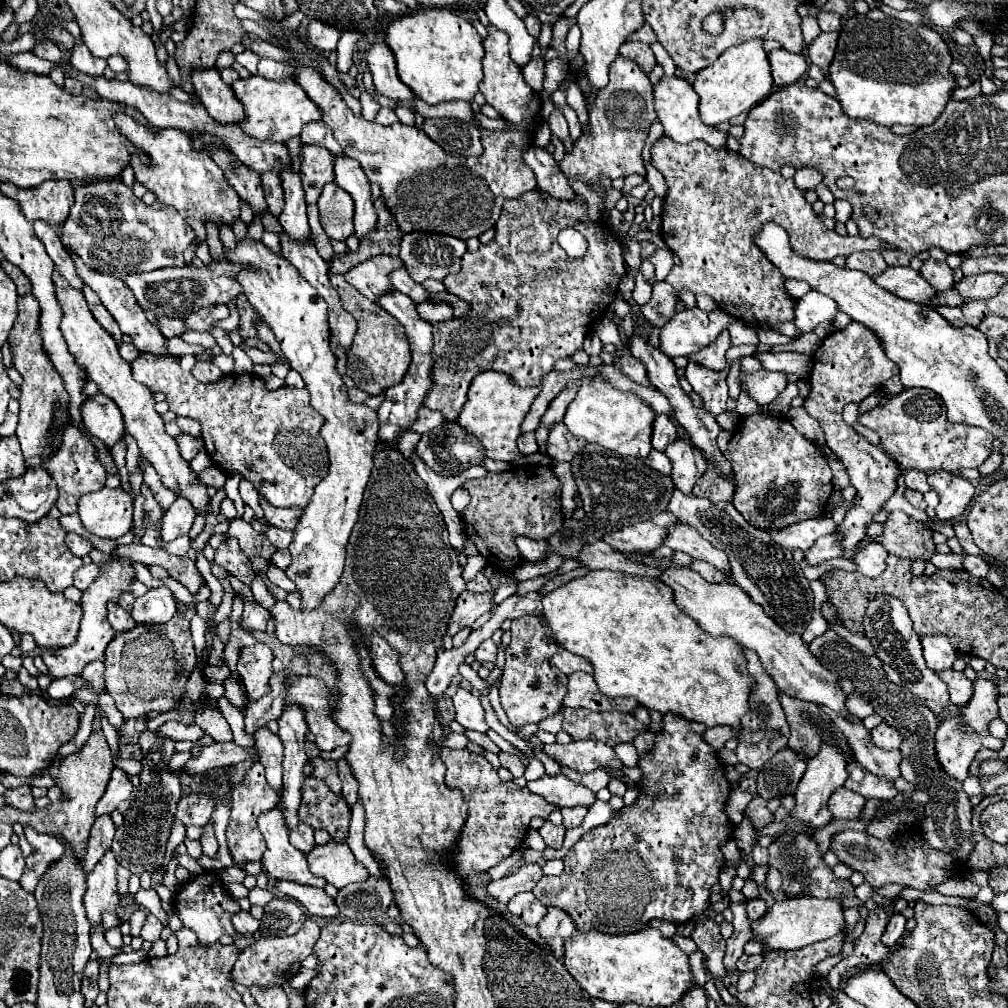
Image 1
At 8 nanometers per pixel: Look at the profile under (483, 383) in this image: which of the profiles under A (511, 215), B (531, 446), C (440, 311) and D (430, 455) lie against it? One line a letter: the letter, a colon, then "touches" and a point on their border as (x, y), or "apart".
A: touches (467, 391)
B: touches (517, 445)
C: apart
D: touches (472, 436)

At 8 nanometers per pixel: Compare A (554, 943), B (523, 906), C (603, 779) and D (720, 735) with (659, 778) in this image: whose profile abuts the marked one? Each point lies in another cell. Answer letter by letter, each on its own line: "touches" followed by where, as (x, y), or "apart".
A: touches (567, 914)
B: touches (538, 899)
C: apart
D: touches (706, 742)

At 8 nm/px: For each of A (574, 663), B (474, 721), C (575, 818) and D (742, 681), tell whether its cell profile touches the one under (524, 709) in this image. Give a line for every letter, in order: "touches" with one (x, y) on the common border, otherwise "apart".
A: touches (555, 665)
B: apart
C: apart
D: touches (550, 632)

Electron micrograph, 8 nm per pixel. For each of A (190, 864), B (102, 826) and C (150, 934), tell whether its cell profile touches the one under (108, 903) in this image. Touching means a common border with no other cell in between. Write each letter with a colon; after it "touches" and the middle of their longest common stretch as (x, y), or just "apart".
A: apart
B: touches (98, 860)
C: apart

